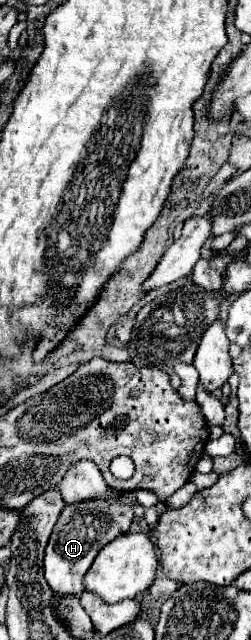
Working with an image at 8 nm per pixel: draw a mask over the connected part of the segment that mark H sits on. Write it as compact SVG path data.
M94 500L94 502L80 502L80 504L66 506L54 526L44 556L44 576L52 592L56 596L82 594L84 592L82 578L88 572L92 560L108 542L112 542L116 536L120 536L124 530L130 528L132 518L134 518L132 508L120 506L118 500L114 502Z

